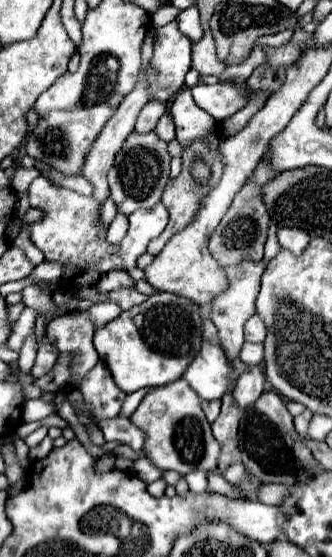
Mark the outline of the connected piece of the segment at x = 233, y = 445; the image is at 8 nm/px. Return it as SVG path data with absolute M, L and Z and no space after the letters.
M233 394L223 398L221 414L213 422L213 436L221 444L221 456L219 456L219 472L225 472L233 464L233 454L237 452L237 432L239 432L239 418L241 410L235 408Z

